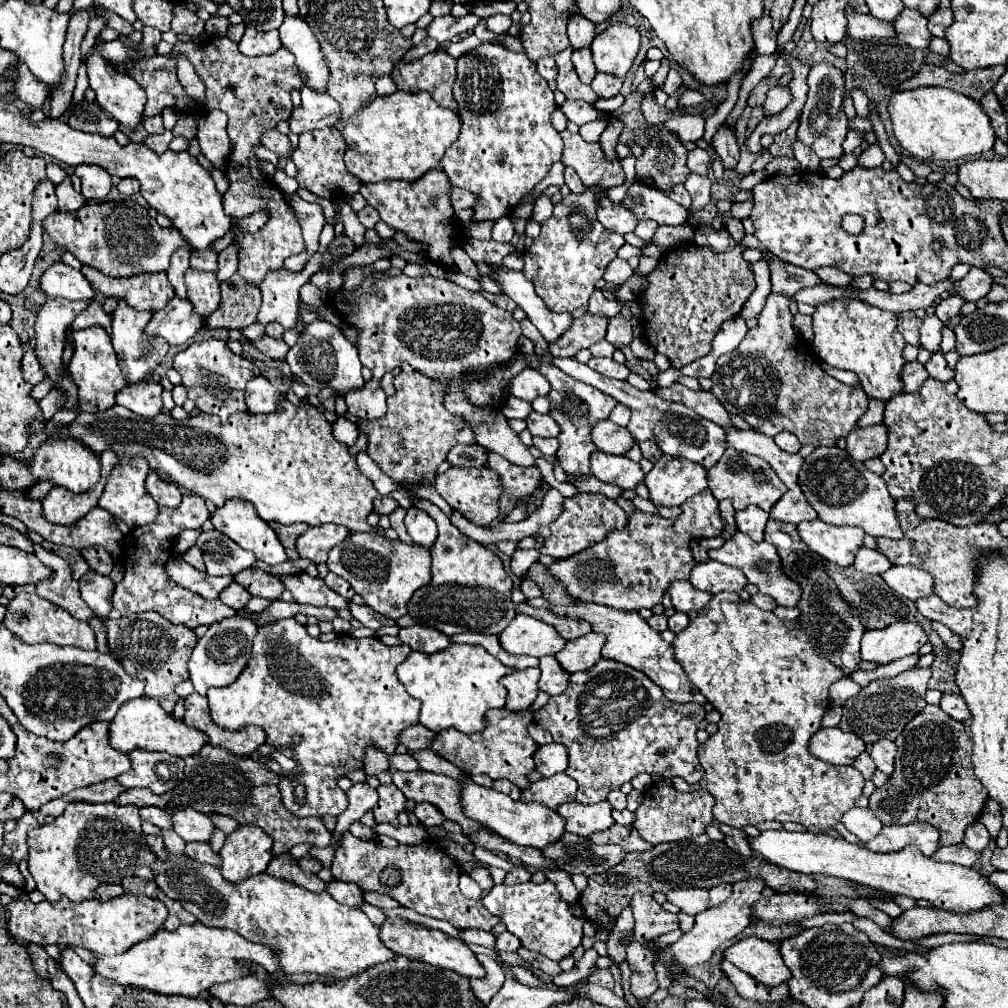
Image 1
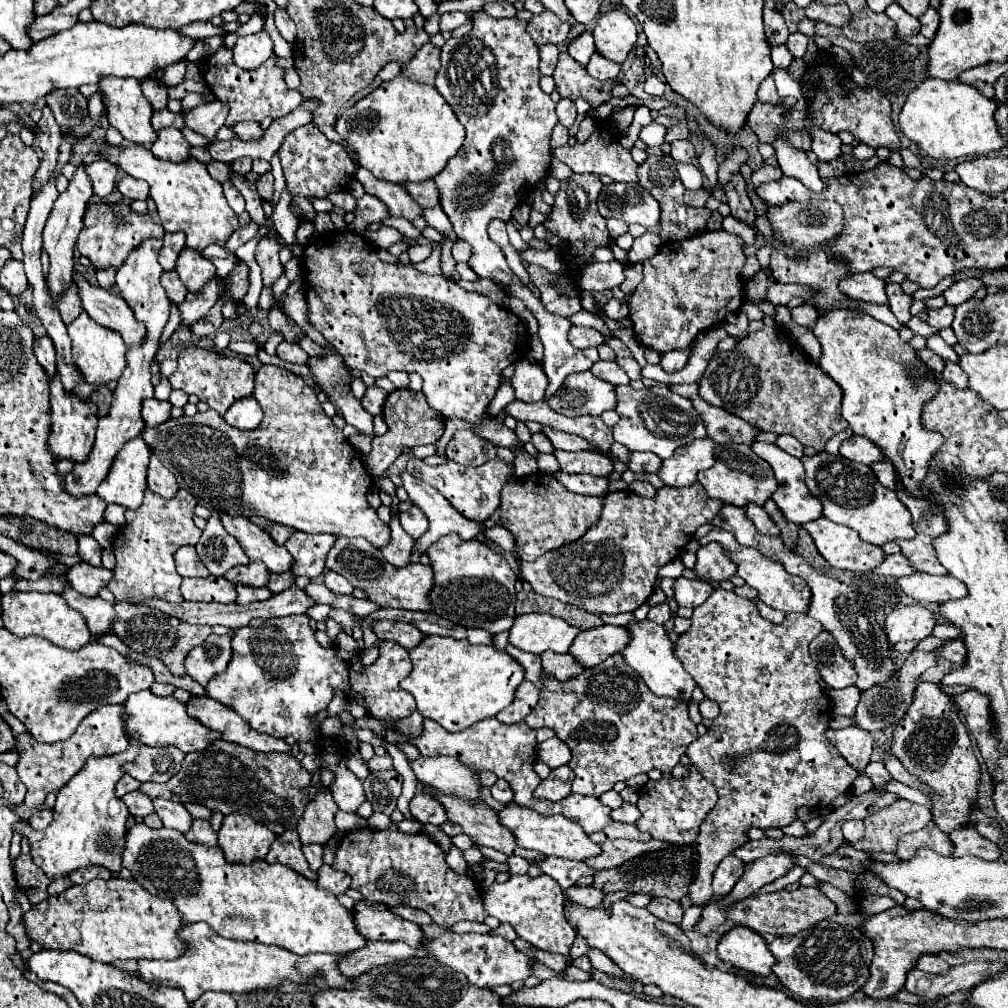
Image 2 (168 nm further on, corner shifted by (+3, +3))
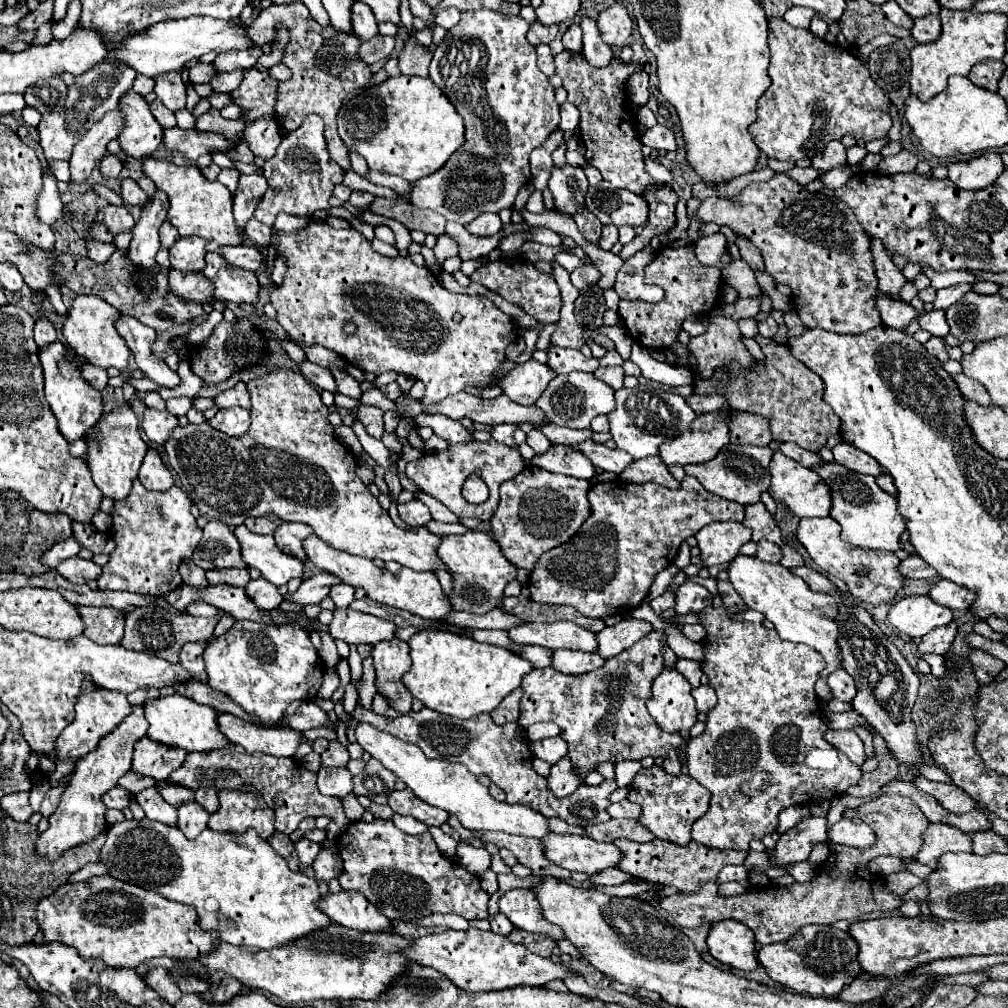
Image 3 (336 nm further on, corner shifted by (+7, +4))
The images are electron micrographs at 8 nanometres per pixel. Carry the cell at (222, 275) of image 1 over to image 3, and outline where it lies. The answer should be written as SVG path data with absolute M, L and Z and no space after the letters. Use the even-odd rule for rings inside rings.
M240 175L238 191L234 195L234 219L236 225L244 233L244 223L248 223L254 217L254 211L258 207L258 201L262 201L264 193L268 189L268 183L262 175Z

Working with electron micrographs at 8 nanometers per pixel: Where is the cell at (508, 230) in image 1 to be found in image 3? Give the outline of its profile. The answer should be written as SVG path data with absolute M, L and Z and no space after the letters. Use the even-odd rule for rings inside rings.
M482 213L480 217L476 217L468 227L466 227L472 235L496 235L502 229L502 221L496 213Z

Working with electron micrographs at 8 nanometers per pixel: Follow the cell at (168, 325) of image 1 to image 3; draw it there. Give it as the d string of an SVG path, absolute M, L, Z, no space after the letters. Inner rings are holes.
M218 253L205 257L204 275L214 283L214 297L232 303L258 303L258 279L252 271L228 265Z

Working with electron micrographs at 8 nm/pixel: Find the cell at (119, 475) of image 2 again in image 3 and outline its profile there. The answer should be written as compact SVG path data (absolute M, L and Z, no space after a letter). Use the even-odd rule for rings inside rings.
M128 405L116 407L114 411L100 417L96 429L92 427L88 431L88 437L90 437L90 473L96 487L102 491L104 497L110 497L114 501L128 497L132 481L138 477L138 469L148 451L148 445L140 437L138 419L134 411Z

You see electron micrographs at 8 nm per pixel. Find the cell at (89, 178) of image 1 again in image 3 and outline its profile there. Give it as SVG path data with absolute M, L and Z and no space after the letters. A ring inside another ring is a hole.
M106 155L102 161L100 161L100 173L104 179L116 179L122 171L122 163L116 155Z

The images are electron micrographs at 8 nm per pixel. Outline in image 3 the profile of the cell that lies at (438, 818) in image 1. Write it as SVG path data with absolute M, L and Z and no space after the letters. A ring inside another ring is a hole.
M404 789L404 791L392 791L392 795L388 797L388 805L392 807L394 813L398 815L410 815L426 825L442 825L444 821L448 821L448 813L442 809L436 809L424 801L420 801L412 789Z

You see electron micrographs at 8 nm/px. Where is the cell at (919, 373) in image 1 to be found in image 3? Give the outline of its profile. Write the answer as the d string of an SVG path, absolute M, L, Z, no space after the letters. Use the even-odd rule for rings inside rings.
M932 337L930 341L924 343L924 347L928 349L928 353L932 353L934 357L938 357L942 363L948 361L948 353L946 353L946 349L944 349L944 339L940 339L940 337Z

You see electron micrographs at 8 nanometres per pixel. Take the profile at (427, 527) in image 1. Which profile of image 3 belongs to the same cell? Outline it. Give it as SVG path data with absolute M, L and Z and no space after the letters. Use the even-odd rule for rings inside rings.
M412 499L410 503L398 505L398 513L400 513L400 519L404 523L408 523L410 527L420 527L420 525L426 525L430 521L428 507L418 499Z

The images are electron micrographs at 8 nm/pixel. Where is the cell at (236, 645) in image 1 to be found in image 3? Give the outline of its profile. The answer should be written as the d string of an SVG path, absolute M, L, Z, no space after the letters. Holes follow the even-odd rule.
M188 643L182 647L180 653L180 665L184 665L184 669L188 669L188 673L192 673L192 677L196 677L198 681L206 681L204 659L202 659L204 649L206 643Z

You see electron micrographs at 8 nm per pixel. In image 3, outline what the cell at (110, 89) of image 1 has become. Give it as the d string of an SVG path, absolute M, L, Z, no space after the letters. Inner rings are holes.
M130 89L120 99L120 113L124 115L124 127L118 135L118 143L124 153L134 159L150 157L162 141L162 127L152 117L144 97Z

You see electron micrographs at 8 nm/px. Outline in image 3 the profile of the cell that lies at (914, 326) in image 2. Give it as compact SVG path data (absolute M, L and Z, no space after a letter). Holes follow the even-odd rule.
M776 175L766 183L750 183L736 201L704 199L698 217L728 225L736 235L748 237L762 251L766 273L776 283L792 289L792 301L804 327L864 333L884 325L874 309L874 299L880 293L870 239L844 201L822 193L808 193L790 177Z

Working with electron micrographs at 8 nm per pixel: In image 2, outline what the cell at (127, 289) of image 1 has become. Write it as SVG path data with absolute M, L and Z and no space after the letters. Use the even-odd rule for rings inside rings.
M174 270L162 274L162 286L164 286L164 290L166 290L166 294L172 302L176 302L176 304L184 302L188 290L186 290L186 286L182 284L182 280L178 278L178 274Z

